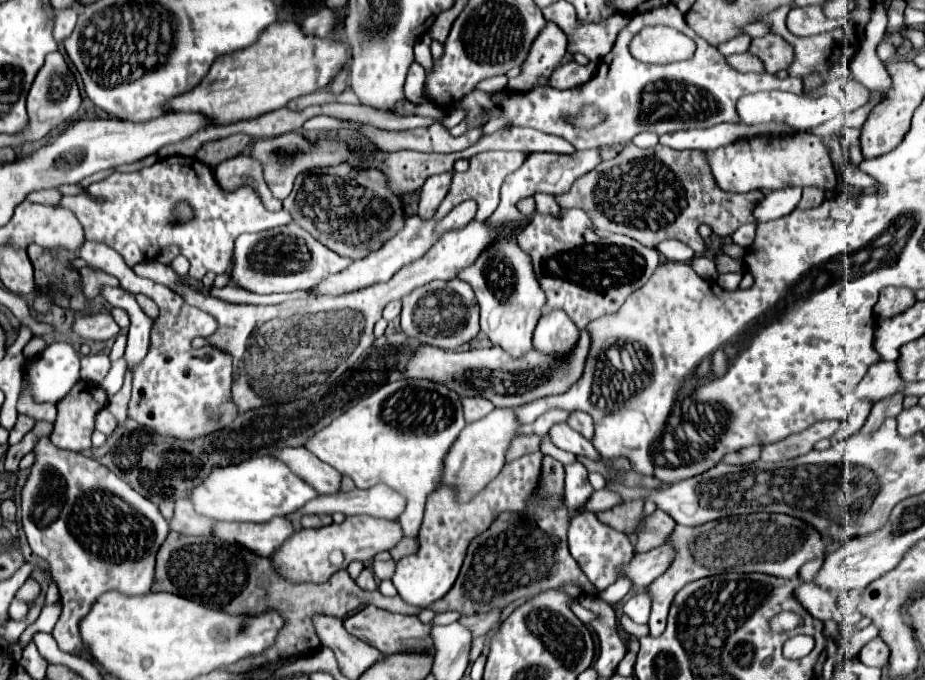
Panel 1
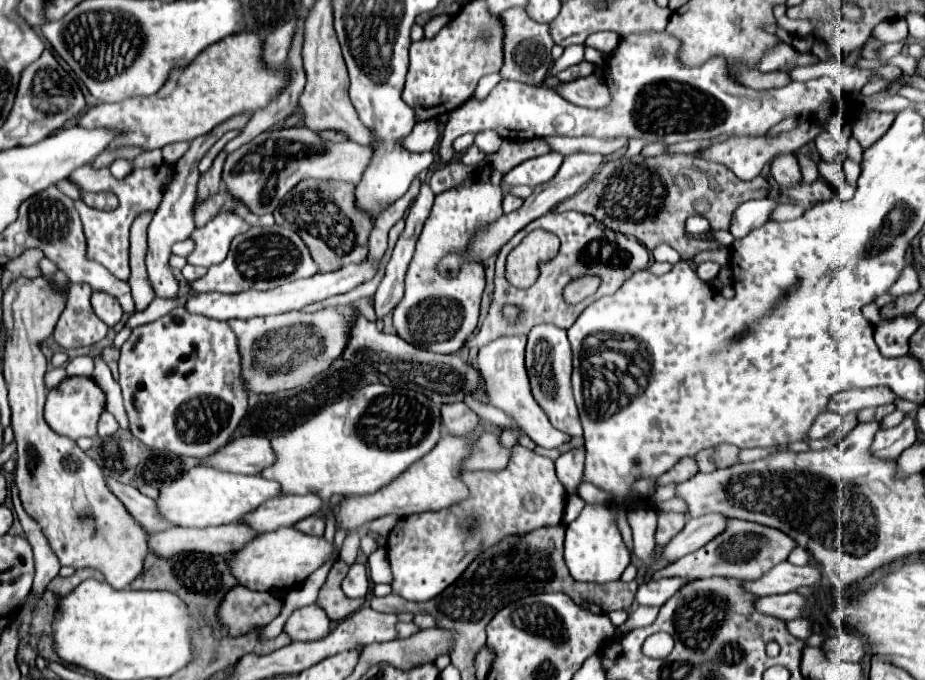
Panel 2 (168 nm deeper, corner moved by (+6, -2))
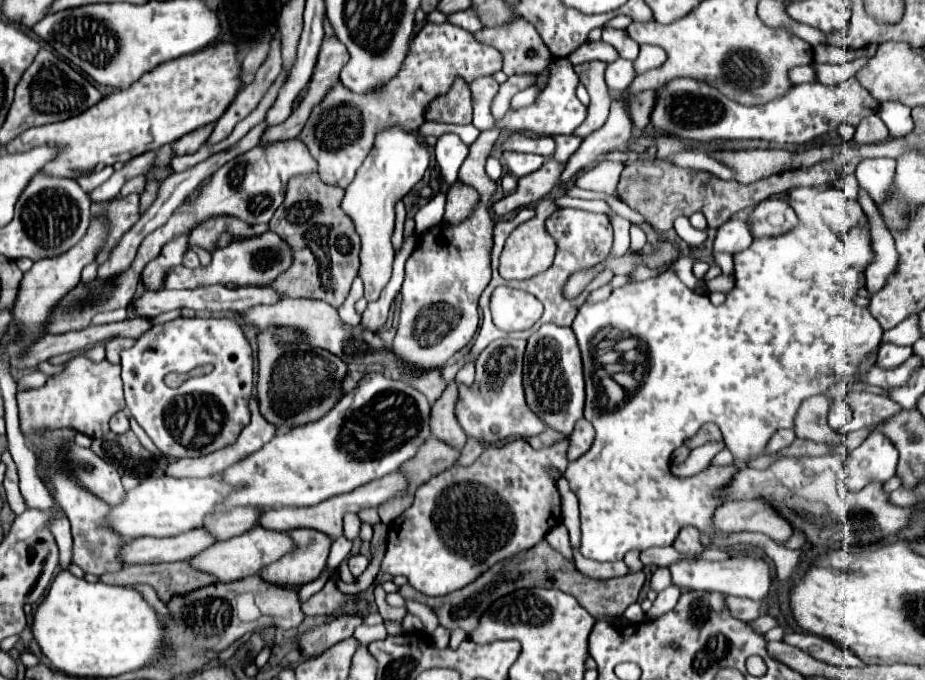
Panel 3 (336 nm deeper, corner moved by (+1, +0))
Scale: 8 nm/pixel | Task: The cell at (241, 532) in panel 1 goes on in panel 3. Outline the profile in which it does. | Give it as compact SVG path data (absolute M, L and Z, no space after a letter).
M193 529L175 537L139 537L121 545L121 561L123 565L187 561L213 543L215 539L203 529Z

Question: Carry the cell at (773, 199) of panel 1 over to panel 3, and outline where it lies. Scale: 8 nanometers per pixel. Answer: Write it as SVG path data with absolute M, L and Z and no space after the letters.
M729 219L717 229L713 241L713 253L729 253L737 255L741 249L747 249L753 243L749 225L745 219Z

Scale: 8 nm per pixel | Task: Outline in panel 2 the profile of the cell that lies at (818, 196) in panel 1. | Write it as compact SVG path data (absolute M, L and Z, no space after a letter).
M786 201L786 203L780 203L780 205L774 209L772 219L774 219L774 221L786 221L786 219L796 219L796 217L800 217L802 213L804 213L804 207L802 207L802 205Z

